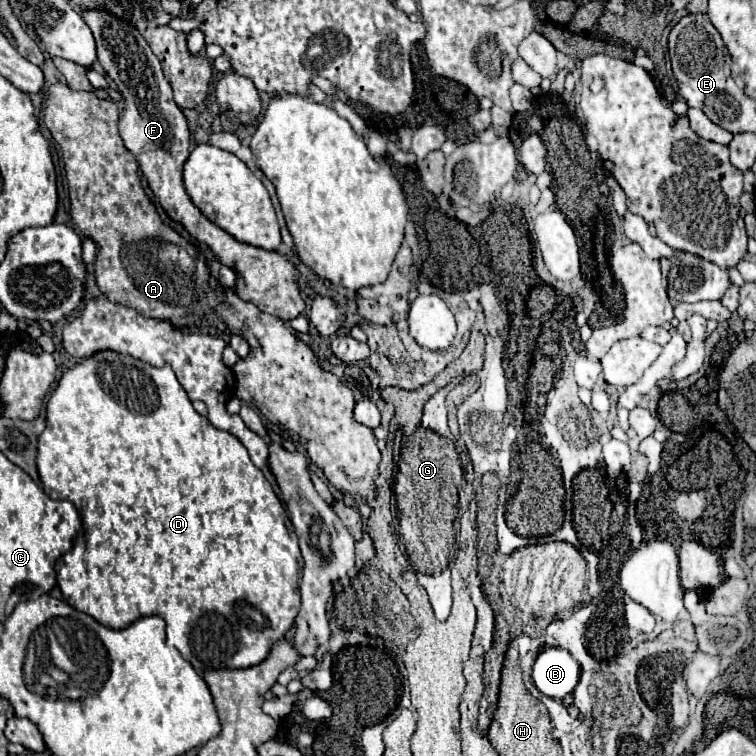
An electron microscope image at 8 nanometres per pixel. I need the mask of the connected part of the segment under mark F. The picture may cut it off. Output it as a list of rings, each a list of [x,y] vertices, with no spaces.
[[[92,10],[92,12],[82,12],[82,16],[96,38],[98,60],[102,68],[114,80],[126,102],[120,118],[120,136],[126,148],[136,156],[140,170],[148,182],[148,188],[152,190],[158,204],[174,222],[182,224],[184,230],[196,242],[206,244],[218,262],[232,264],[232,268],[238,272],[236,294],[242,300],[252,302],[262,312],[272,314],[284,322],[300,316],[306,304],[298,286],[300,280],[298,268],[280,252],[238,242],[226,230],[210,222],[186,194],[182,182],[182,168],[190,154],[192,136],[182,110],[174,102],[172,88],[162,74],[160,60],[152,54],[142,34],[132,24],[118,20],[108,12]]]

